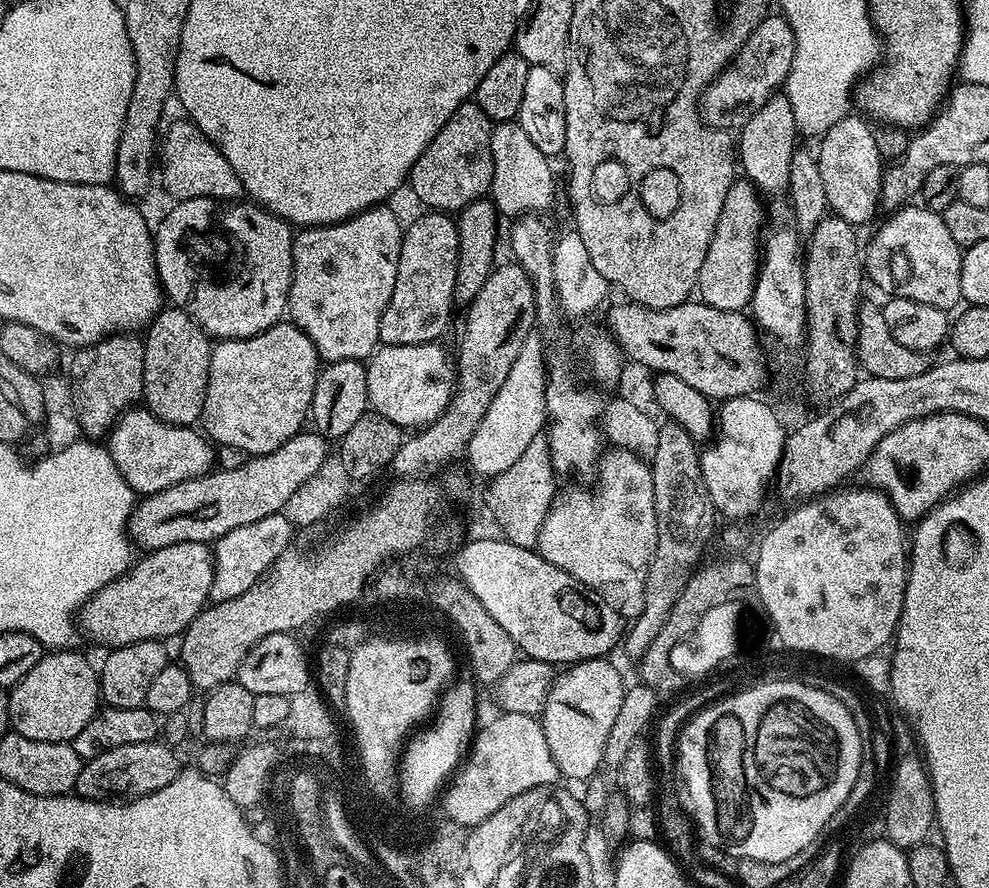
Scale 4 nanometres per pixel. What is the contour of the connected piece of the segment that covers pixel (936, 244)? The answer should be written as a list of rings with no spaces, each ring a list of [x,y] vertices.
[[[923,206],[912,207],[895,209],[889,215],[892,217],[866,244],[862,259],[867,279],[888,292],[884,294],[889,297],[901,296],[914,302],[926,302],[926,306],[952,310],[955,304],[961,303],[962,249],[954,238],[950,238],[950,230],[946,230],[941,213]]]

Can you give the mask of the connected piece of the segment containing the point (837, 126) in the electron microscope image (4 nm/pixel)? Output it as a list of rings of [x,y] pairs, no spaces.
[[[858,114],[843,116],[824,132],[819,141],[820,148],[816,150],[829,209],[853,226],[868,221],[880,206],[884,159],[878,154],[873,127],[866,123]]]

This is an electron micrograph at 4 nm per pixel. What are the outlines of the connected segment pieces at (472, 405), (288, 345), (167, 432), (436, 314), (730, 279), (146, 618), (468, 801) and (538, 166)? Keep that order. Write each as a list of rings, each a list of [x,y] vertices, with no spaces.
[[[515,262],[504,264],[501,268],[500,265],[493,267],[491,274],[486,278],[486,282],[482,286],[482,290],[478,290],[478,294],[474,299],[472,299],[472,303],[467,305],[466,312],[468,312],[468,317],[464,320],[464,337],[460,340],[460,357],[457,355],[454,360],[454,391],[452,393],[452,401],[448,404],[448,409],[440,415],[440,419],[434,421],[433,424],[427,425],[423,430],[409,435],[407,439],[403,441],[397,453],[394,454],[394,458],[390,465],[391,471],[394,470],[397,472],[395,474],[397,477],[420,478],[423,477],[420,475],[422,475],[427,468],[432,472],[438,471],[439,468],[445,467],[444,469],[447,469],[449,467],[447,464],[450,463],[455,456],[459,456],[460,458],[465,455],[465,448],[470,442],[470,438],[474,434],[475,428],[478,426],[479,422],[481,422],[483,415],[486,414],[487,407],[490,406],[491,400],[496,394],[498,394],[498,390],[502,388],[502,384],[506,380],[506,376],[510,373],[510,366],[512,366],[512,364],[514,364],[514,360],[518,358],[518,350],[522,346],[522,342],[533,331],[535,321],[535,294],[532,289],[531,280],[527,276],[527,272],[522,268],[522,266]]]
[[[291,322],[278,323],[270,330],[245,340],[213,343],[202,417],[203,431],[217,445],[238,446],[238,450],[246,450],[249,457],[265,456],[278,450],[278,446],[285,444],[305,427],[312,410],[312,395],[321,367],[322,361],[316,353],[314,342],[310,342],[304,331]]]
[[[133,406],[121,412],[120,419],[112,425],[112,431],[106,437],[106,447],[114,466],[118,466],[133,492],[151,494],[205,475],[213,467],[213,445],[196,430],[192,426],[167,424],[147,407]]]
[[[435,210],[423,214],[425,216],[418,217],[404,228],[394,294],[390,294],[390,302],[386,302],[380,323],[381,345],[414,346],[439,341],[452,316],[458,266],[456,222],[451,215]]]
[[[747,178],[737,179],[730,186],[730,194],[726,194],[726,202],[722,206],[710,250],[706,250],[706,262],[702,262],[698,281],[699,299],[714,310],[744,312],[752,303],[756,273],[760,270],[762,259],[762,229],[765,227],[760,199],[761,193]]]
[[[178,542],[174,546],[153,548],[144,557],[137,559],[124,575],[110,581],[95,596],[91,596],[78,613],[78,624],[89,636],[109,649],[136,644],[139,640],[167,641],[167,636],[179,637],[192,619],[203,612],[212,595],[214,582],[214,552],[202,542]]]
[[[501,711],[488,725],[481,727],[475,733],[462,763],[451,775],[442,792],[444,812],[449,821],[461,824],[469,830],[477,828],[490,814],[502,810],[506,802],[510,802],[518,794],[528,792],[531,788],[546,788],[555,785],[561,779],[558,766],[554,762],[554,754],[550,754],[550,746],[546,746],[546,734],[539,719],[526,714],[514,714]]]
[[[501,120],[493,123],[490,134],[490,154],[494,158],[494,174],[492,175],[492,190],[490,199],[496,206],[501,217],[517,218],[524,213],[544,214],[544,211],[556,200],[556,176],[552,173],[553,161],[530,142],[526,130],[516,120]]]

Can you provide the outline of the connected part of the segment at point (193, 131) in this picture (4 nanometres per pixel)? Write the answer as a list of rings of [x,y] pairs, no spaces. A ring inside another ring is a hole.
[[[179,118],[163,135],[160,163],[162,162],[162,184],[174,200],[189,200],[196,197],[210,197],[221,202],[230,202],[241,197],[243,188],[236,171],[230,162],[204,132],[198,130],[195,123],[187,118]]]

